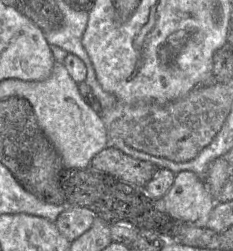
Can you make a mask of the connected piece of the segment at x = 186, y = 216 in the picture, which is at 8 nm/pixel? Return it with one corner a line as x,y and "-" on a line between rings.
181,171
169,191
162,197
166,212
176,221
194,224
206,221
215,206
203,176

